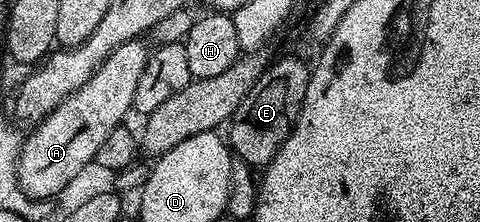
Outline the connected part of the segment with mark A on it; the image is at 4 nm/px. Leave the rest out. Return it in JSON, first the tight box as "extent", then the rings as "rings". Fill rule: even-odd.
{"extent":[16,38,150,201],"rings":[[[137,38],[127,40],[125,44],[118,46],[100,63],[96,73],[82,87],[70,93],[45,120],[41,120],[29,131],[32,133],[21,143],[20,160],[16,163],[20,188],[29,201],[51,201],[56,198],[63,187],[73,181],[87,163],[95,161],[98,150],[102,150],[106,138],[110,138],[112,131],[125,123],[124,115],[133,111],[134,90],[138,90],[138,81],[142,78],[142,72],[146,70],[146,62],[150,55],[149,45],[144,45],[144,42],[143,39]]]}

